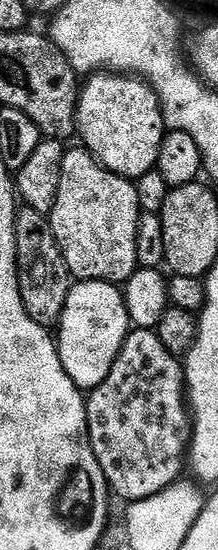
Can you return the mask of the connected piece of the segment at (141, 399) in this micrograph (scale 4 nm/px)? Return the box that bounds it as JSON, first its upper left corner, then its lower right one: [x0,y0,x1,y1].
[86,328,194,503]

